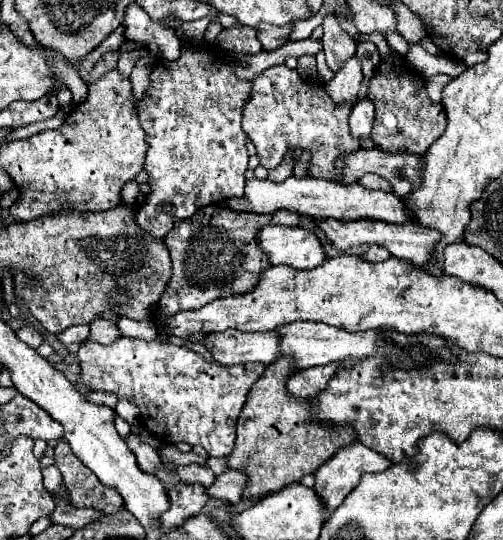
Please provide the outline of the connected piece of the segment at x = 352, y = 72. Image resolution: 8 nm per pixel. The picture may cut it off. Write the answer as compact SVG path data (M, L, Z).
M357 58L347 60L347 64L333 76L333 80L327 82L327 94L335 100L335 104L355 104L357 92L361 86L361 64Z

